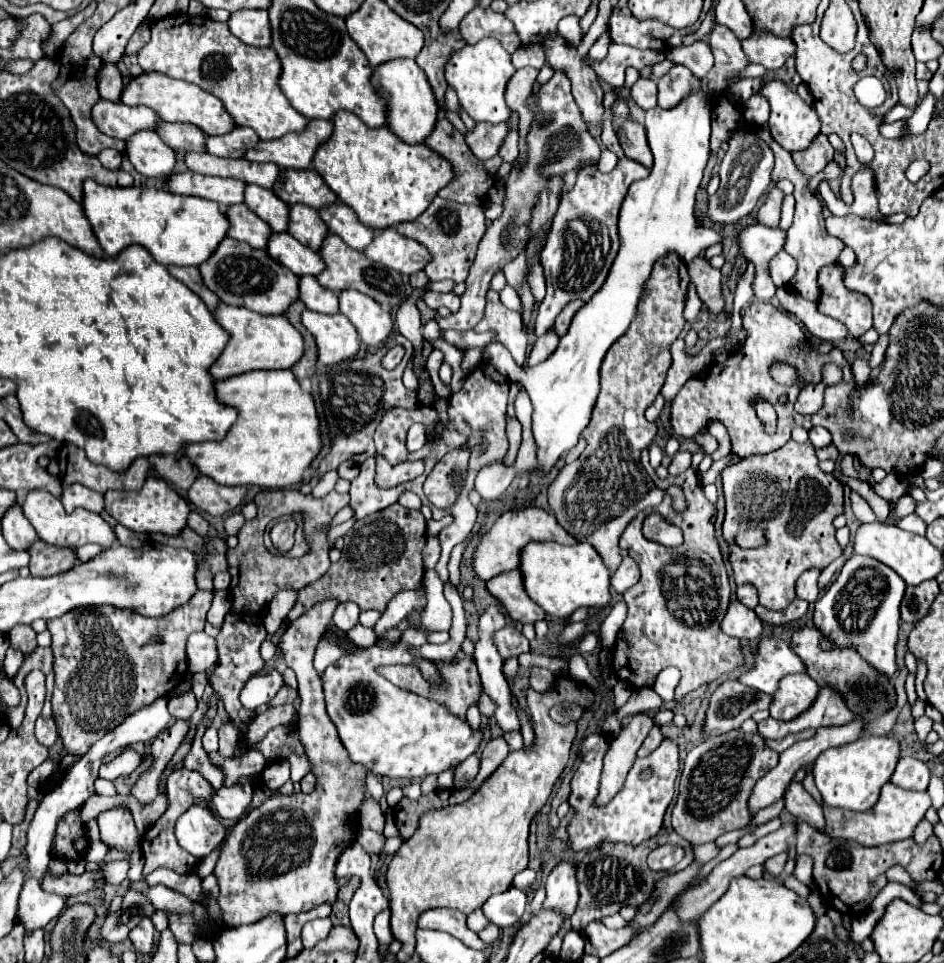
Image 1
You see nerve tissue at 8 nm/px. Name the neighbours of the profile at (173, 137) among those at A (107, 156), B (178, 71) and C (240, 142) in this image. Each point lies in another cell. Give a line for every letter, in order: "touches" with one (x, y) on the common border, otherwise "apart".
A: apart
B: apart
C: touches (204, 143)

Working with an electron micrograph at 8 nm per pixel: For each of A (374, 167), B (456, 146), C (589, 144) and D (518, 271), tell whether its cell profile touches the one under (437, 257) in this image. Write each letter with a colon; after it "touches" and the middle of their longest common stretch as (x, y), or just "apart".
A: touches (420, 214)
B: touches (458, 202)
C: touches (475, 253)
D: apart

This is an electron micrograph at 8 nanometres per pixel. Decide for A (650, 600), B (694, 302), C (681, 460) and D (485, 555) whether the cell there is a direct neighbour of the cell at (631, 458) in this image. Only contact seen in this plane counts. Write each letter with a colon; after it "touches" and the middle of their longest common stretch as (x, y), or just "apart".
A: touches (646, 471)
B: touches (684, 303)
C: apart
D: touches (561, 525)

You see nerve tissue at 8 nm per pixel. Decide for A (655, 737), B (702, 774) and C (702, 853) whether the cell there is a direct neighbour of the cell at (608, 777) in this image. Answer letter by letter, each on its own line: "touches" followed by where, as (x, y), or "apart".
A: touches (643, 740)
B: apart
C: apart

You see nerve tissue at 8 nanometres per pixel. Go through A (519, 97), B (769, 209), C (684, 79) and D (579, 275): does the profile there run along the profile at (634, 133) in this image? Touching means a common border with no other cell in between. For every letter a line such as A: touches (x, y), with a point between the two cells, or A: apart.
A: apart
B: apart
C: apart
D: touches (637, 161)

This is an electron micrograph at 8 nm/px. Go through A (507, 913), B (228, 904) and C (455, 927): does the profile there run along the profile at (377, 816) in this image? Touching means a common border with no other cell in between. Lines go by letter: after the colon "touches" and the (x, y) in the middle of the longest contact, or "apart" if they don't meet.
A: apart
B: touches (361, 810)
C: apart

